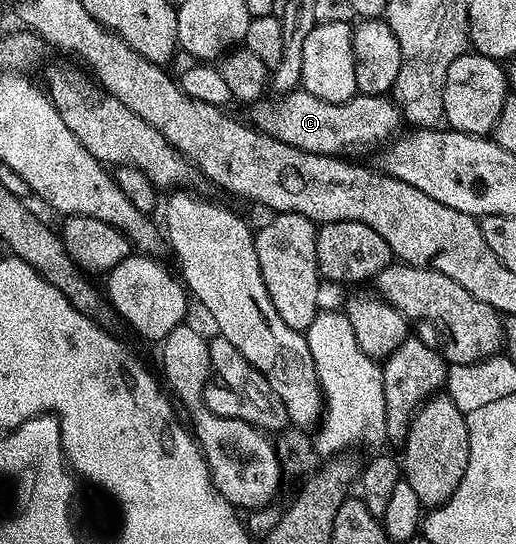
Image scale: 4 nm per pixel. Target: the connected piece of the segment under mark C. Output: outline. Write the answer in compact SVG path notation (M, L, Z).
M303 89L277 97L274 103L258 101L248 108L248 122L263 135L283 141L295 149L320 155L344 156L356 147L388 144L402 130L403 116L392 98L383 95L356 94L342 103L323 101Z

